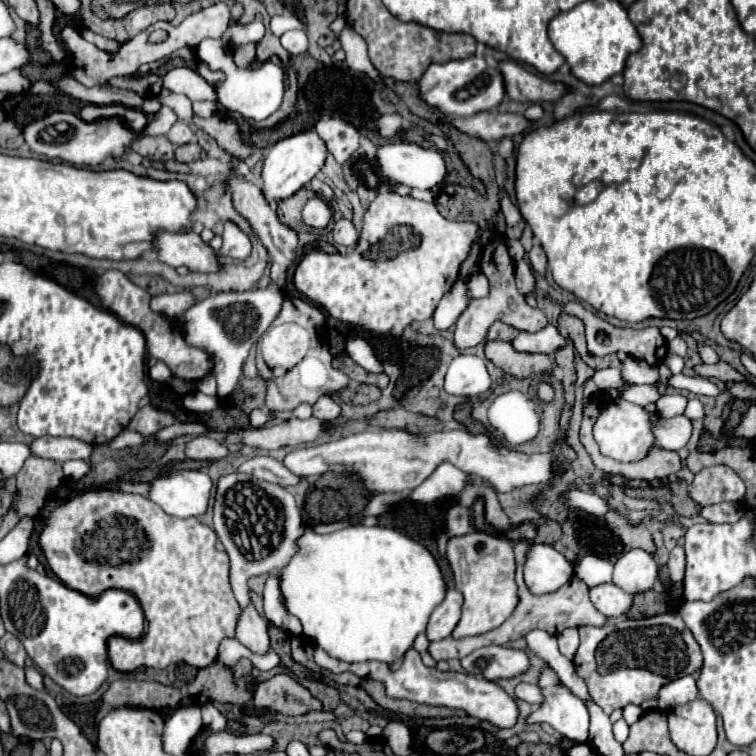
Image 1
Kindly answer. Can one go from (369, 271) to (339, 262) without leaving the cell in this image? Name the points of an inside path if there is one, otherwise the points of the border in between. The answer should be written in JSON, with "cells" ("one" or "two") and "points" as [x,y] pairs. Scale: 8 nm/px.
{"cells":"one","points":[[348,262]]}

